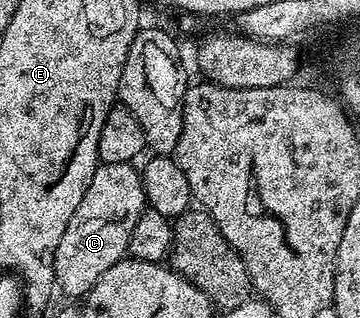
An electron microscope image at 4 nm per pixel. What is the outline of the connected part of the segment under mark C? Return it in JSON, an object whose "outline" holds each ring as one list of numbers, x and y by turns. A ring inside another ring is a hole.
{"outline":[[98,163,87,194,75,206,75,214,71,214,71,222,67,222,67,230,63,230,63,239,55,250,55,274,60,291,84,298,106,270,126,259,131,230,135,230,135,222,139,222,147,207,141,175,133,164]]}

